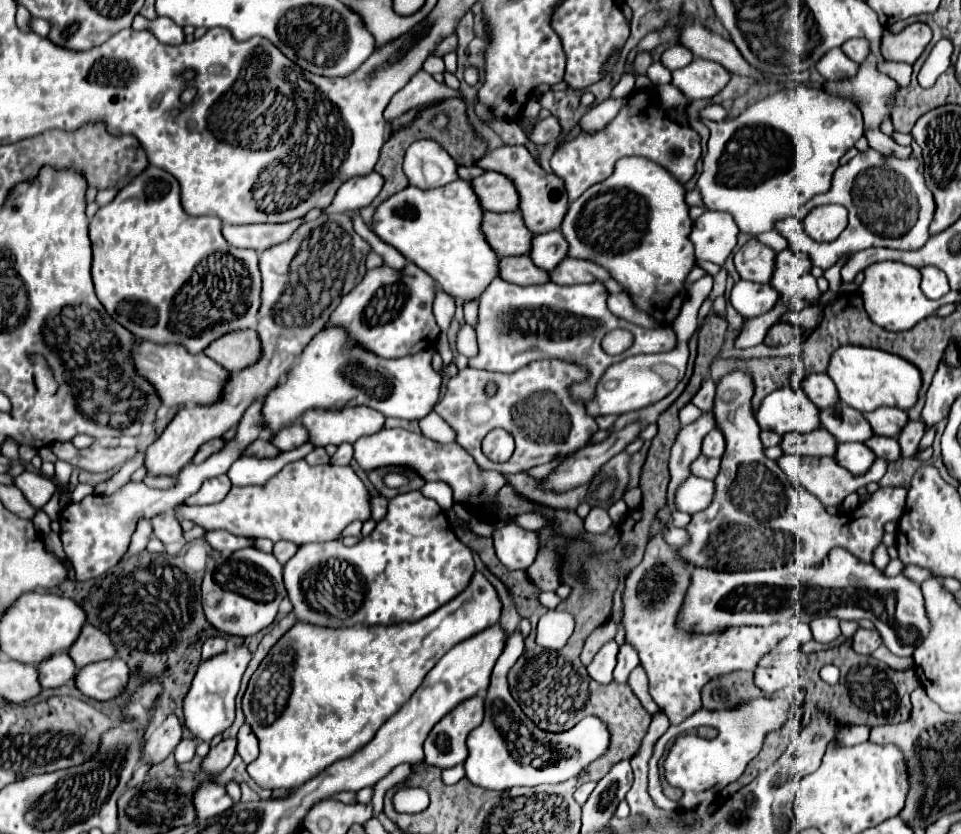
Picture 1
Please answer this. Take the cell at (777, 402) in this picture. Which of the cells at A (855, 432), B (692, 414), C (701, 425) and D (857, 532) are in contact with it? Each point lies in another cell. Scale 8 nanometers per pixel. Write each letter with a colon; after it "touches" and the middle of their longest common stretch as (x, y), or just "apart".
A: touches (818, 418)
B: apart
C: apart
D: touches (756, 420)

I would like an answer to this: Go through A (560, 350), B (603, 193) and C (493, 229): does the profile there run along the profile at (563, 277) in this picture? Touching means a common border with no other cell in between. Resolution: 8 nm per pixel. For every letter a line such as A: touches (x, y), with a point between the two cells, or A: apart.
A: touches (575, 283)
B: touches (593, 262)
C: apart

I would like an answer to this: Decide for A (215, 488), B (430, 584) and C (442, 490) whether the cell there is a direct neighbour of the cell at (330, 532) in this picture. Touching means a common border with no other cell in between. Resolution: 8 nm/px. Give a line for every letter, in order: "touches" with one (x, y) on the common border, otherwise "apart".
A: touches (209, 503)
B: touches (319, 542)
C: apart

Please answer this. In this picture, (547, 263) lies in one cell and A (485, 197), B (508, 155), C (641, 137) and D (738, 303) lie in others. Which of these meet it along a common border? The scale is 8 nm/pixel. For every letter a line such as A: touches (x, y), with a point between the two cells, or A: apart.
A: apart
B: touches (547, 231)
C: apart
D: apart

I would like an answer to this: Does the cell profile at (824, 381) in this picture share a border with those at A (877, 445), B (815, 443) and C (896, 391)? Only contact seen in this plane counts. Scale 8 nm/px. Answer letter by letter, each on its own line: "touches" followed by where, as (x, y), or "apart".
A: apart
B: apart
C: touches (834, 385)

